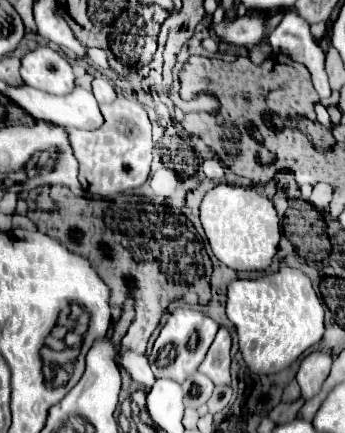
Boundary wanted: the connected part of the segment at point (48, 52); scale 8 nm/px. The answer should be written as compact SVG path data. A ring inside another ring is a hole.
M48 45L26 53L20 73L24 83L34 89L52 95L68 95L74 91L74 73L70 63Z

